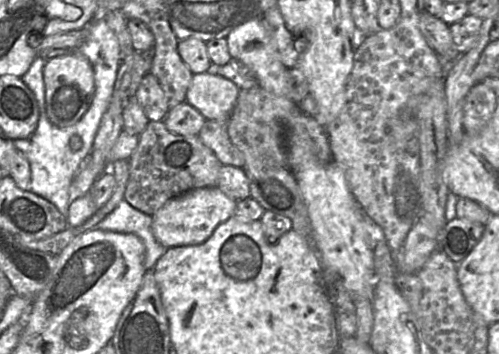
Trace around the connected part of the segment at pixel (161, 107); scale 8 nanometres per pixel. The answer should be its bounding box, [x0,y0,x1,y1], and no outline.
[136,72,170,121]

